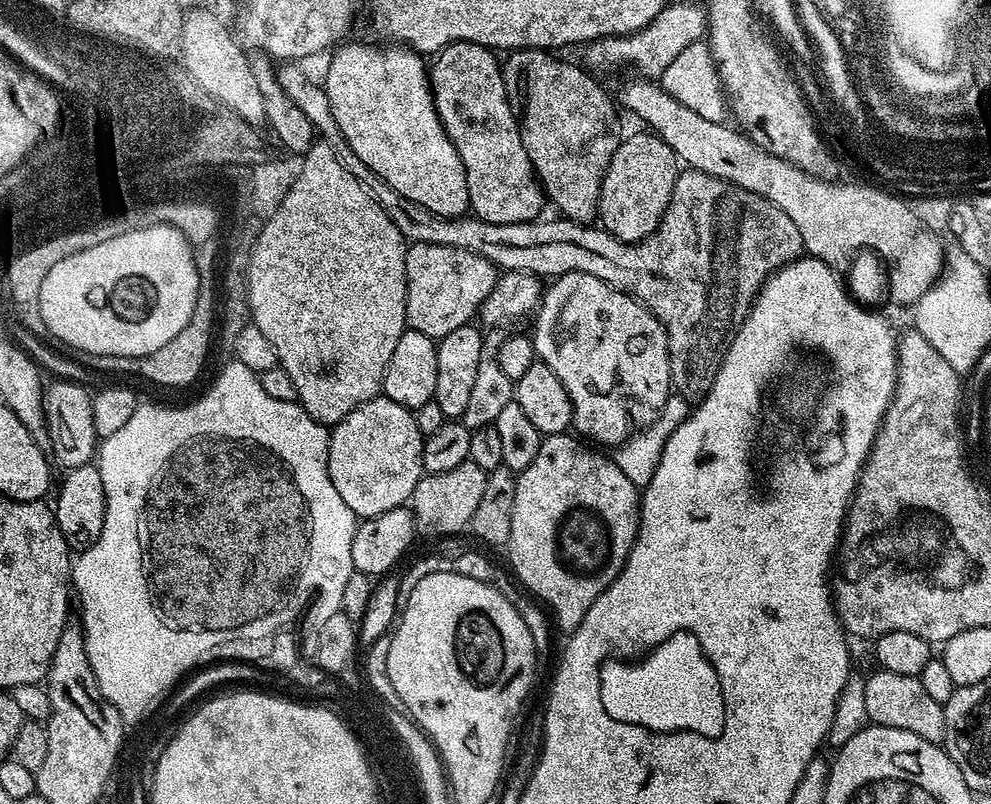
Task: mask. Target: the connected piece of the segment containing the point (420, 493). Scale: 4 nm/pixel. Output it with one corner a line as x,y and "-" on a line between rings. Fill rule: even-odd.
472,460
462,462
462,466
454,466
454,470
442,470
442,474
429,472
420,477
418,486
414,486
414,494
410,501
410,511
416,520
416,527
421,533
428,536
452,536
469,527
474,518
474,509
486,491
486,478
488,473
482,470
482,466
474,466

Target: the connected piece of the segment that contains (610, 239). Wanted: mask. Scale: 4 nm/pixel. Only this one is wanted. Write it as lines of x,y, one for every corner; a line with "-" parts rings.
284,62
279,65
276,77
282,90
286,90
286,98
290,98
290,102
295,102
302,109
302,114
310,118
319,139
330,146
330,150
334,150
338,162
342,162
342,166
346,166
346,170
350,170
350,174
354,174
354,178
362,182
362,186
378,202
378,206
386,210
390,222
398,226
405,241
412,244
465,248
486,257
496,265
497,269
506,272
529,272
541,278
555,278
567,272
594,274
594,278
602,278
619,292
636,297
652,311
658,322
662,322
668,335
672,387
689,401
699,401
711,390
720,363
724,361
728,344
735,338
736,331
748,317
753,302
760,295
760,287
768,281
773,272
785,268
794,260
799,260
804,252
802,234
798,234
794,222
790,222
790,217
782,210
778,210
774,202
750,190
744,190
742,186
736,186
722,178
714,178
714,174
706,174
702,170
689,167
685,167
674,182
673,193
670,194
669,205
666,206
660,225
648,237
635,244
620,241
603,227
580,224
576,220
563,218
495,224
477,220
471,214
455,216
452,220
438,216
418,206
418,202
402,198
398,190
386,186
386,182
382,182
382,178
378,178
378,174
374,174
374,170
370,170
370,166
366,166
366,162
362,162
362,158
358,158
358,154
350,150
350,142
346,142
342,130
338,130
338,122
334,122
334,114
330,110
330,98
326,98
323,87
317,81
315,84
300,68
303,67
296,62

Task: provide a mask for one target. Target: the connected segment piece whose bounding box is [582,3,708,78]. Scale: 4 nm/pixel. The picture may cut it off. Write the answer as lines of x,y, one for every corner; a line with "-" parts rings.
699,3
680,4
677,8
666,6
642,30
632,32
629,36
604,36
601,40
592,40
583,45
583,63
589,69
596,68
620,68
623,64
629,64
637,68
639,75
644,78
663,77
666,66
686,50
686,46
699,44
705,39
708,31
708,14

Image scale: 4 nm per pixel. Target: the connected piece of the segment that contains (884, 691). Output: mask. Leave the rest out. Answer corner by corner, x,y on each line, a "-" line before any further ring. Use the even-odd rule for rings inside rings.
885,668
875,671
864,680
869,721
894,730
910,730
910,734
918,734
918,738
926,738
926,742
943,745
946,738
944,705
930,698
930,693
922,686
920,678
910,674
890,674
890,670

